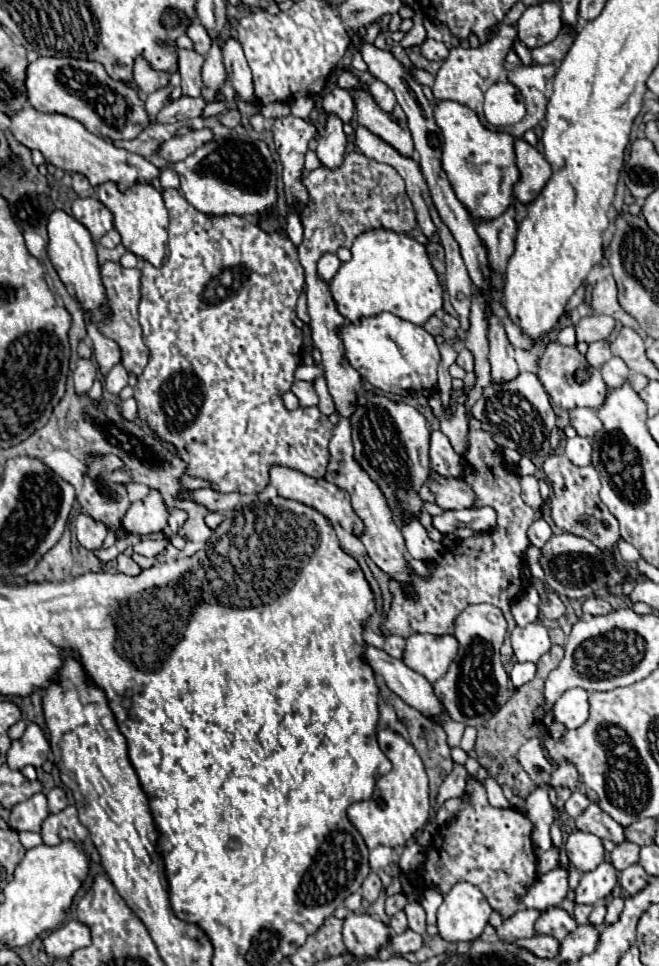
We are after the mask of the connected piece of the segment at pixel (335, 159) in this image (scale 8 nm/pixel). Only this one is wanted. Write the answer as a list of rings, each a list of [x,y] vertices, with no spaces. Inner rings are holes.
[[[334,115],[328,117],[326,133],[318,141],[316,155],[324,167],[334,169],[342,165],[342,159],[346,155],[346,135],[342,131],[342,121],[338,117]]]

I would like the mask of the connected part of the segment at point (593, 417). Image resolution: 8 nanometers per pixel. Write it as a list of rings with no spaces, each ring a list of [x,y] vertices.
[[[580,407],[572,409],[570,425],[576,429],[580,437],[588,437],[588,439],[592,439],[602,429],[602,421],[598,419],[596,409],[580,409]]]

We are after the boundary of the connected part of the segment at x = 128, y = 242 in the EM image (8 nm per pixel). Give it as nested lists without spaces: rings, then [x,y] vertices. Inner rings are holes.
[[[104,183],[98,187],[98,197],[106,209],[114,215],[114,229],[122,237],[122,245],[136,257],[160,267],[168,259],[168,211],[162,195],[152,185],[134,185],[126,193],[120,193],[116,183]]]

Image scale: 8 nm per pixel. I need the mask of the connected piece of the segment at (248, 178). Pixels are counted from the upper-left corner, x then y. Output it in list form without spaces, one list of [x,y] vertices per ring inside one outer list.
[[[230,131],[218,139],[218,151],[192,153],[184,161],[166,165],[180,175],[184,199],[208,217],[252,215],[268,217],[276,211],[276,163],[264,141],[256,141],[246,131]]]

